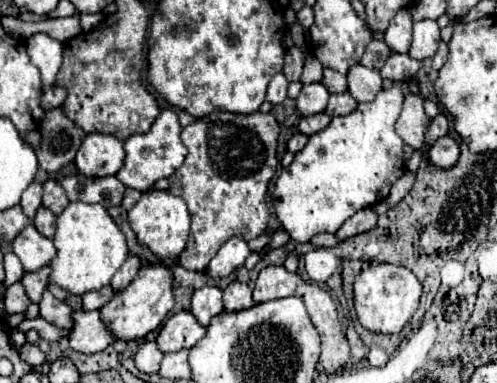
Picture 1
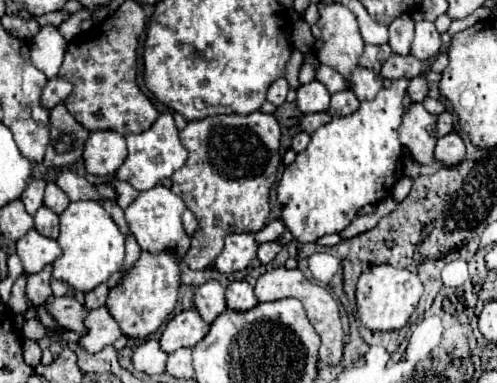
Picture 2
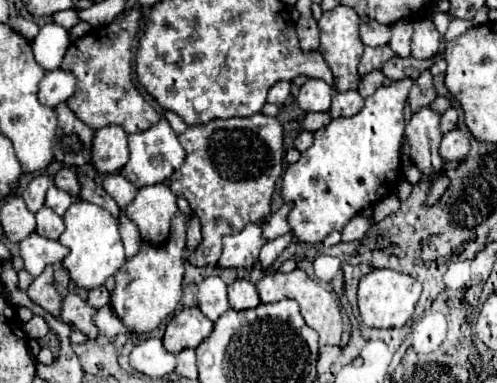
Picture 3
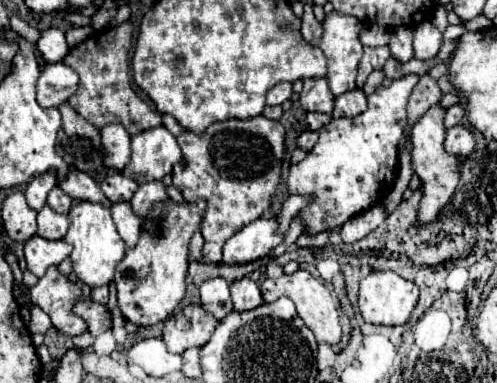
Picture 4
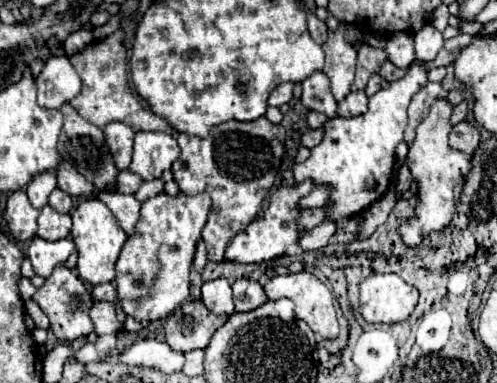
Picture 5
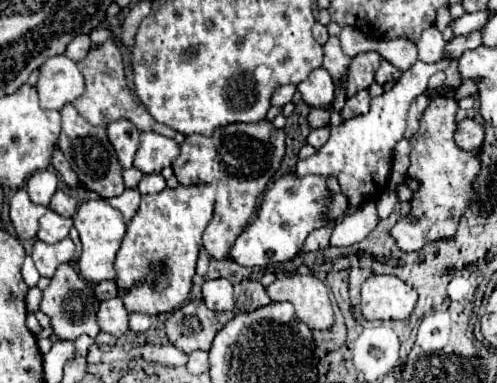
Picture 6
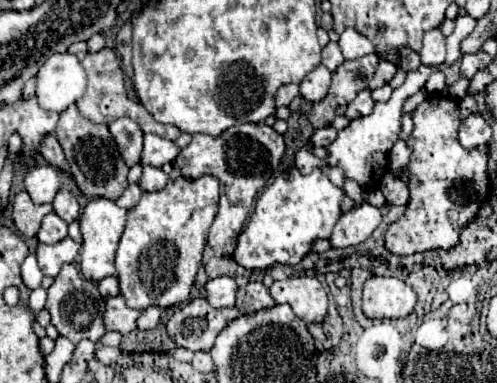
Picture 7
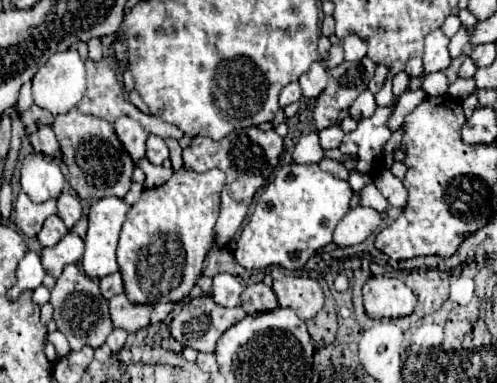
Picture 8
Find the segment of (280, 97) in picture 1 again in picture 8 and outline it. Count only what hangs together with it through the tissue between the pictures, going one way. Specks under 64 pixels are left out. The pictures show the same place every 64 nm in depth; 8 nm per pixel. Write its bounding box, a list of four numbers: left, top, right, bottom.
[280,82,302,108]

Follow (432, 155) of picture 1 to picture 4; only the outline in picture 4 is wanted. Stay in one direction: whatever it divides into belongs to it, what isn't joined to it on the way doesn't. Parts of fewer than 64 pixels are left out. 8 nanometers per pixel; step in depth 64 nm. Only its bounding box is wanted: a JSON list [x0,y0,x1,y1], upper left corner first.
[444,126,474,160]

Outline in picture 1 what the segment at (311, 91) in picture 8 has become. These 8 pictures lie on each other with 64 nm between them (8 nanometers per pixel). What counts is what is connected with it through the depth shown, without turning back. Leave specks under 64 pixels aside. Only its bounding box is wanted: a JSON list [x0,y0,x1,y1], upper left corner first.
[296,82,328,116]

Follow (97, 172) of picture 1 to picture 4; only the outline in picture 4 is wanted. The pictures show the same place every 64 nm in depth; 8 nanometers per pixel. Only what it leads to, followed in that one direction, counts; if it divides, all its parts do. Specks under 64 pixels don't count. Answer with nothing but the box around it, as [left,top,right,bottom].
[100,124,130,170]

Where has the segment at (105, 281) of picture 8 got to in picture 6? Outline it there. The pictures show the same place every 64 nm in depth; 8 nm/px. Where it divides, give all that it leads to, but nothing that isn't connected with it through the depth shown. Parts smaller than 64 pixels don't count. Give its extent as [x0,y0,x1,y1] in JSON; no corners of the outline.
[94,280,118,300]

